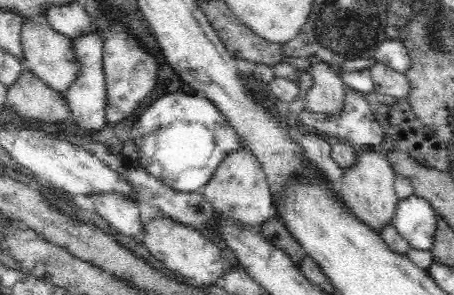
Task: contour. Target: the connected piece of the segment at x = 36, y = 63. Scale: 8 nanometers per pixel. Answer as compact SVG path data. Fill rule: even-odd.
M25 18L23 20L23 56L25 56L25 68L31 70L31 74L35 74L41 82L45 82L49 88L53 88L55 92L65 94L71 84L77 80L79 72L81 72L81 62L77 58L73 40L67 38L65 34L57 32L53 26L49 26L45 20L37 18Z

